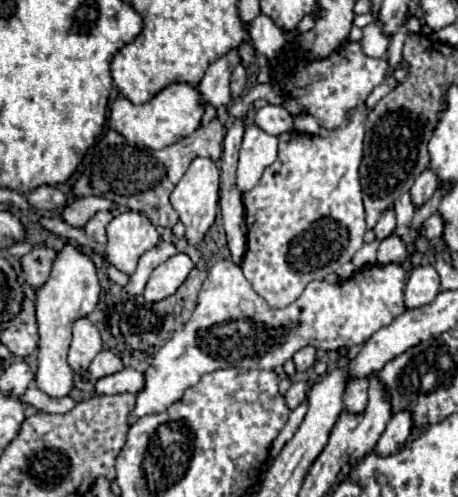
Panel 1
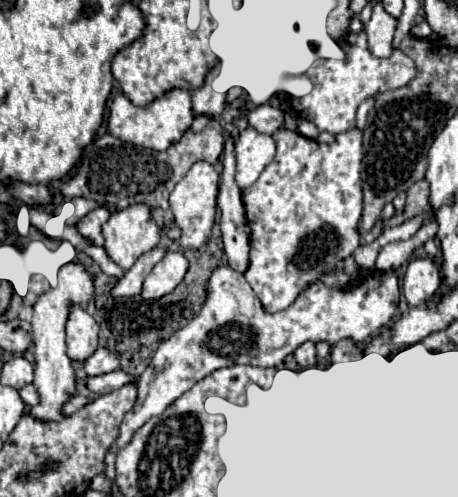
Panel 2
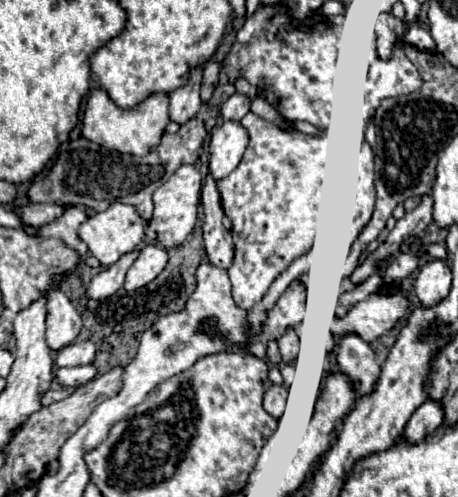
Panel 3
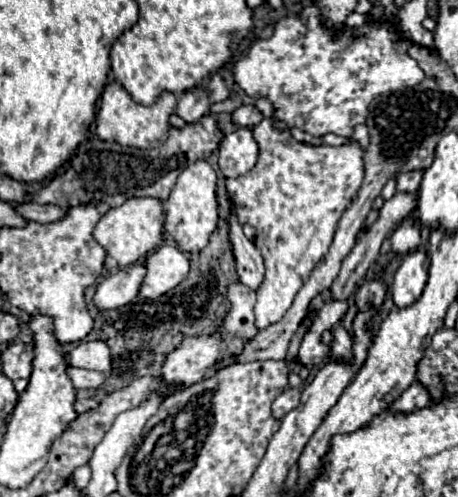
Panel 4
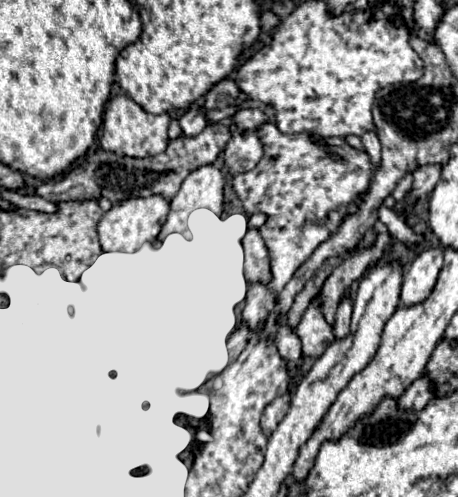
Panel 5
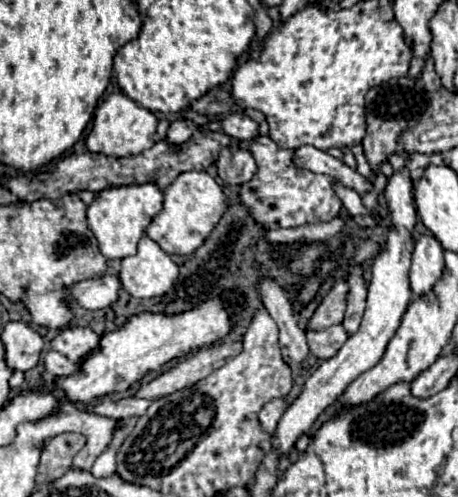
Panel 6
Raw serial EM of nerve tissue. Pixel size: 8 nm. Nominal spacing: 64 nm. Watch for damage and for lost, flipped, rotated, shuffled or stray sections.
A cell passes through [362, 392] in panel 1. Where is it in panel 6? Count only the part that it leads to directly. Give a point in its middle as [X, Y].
[357, 278]

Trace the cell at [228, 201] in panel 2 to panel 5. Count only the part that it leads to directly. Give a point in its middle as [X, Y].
[256, 263]

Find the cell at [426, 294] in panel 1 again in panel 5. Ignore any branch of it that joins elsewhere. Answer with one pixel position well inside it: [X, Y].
[421, 280]

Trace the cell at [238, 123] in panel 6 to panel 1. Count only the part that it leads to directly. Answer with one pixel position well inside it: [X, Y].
[275, 120]

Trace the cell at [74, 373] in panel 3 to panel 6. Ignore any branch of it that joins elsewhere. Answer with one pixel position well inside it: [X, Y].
[57, 365]

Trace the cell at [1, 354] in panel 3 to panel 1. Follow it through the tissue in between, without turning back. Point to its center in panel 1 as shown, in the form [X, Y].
[16, 379]

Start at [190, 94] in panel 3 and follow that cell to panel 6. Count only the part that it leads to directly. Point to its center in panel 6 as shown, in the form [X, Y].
[179, 132]

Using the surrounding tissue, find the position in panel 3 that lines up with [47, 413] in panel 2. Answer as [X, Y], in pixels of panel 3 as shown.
[15, 405]

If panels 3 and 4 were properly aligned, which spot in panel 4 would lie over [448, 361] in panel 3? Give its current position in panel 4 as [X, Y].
[423, 360]

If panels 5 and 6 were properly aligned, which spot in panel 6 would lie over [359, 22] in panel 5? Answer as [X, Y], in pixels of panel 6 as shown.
[349, 22]

